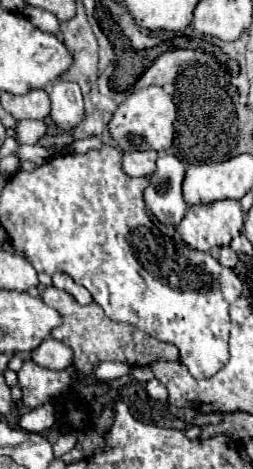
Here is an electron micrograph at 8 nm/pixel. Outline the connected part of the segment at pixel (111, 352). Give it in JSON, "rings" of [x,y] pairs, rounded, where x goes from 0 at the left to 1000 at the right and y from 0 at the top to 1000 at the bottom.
{"rings":[[[178,612],[162,625],[162,638],[233,663],[241,672],[241,693],[202,706],[202,719],[233,723],[289,748],[289,778],[304,783],[312,795],[360,795],[391,774],[407,770],[470,770],[502,774],[518,783],[557,783],[557,778],[597,778],[628,765],[652,770],[700,770],[708,765],[708,744],[676,731],[628,727],[565,706],[549,706],[526,693],[502,689],[462,689],[431,680],[407,659],[383,646],[360,650],[312,650],[273,625],[225,616],[225,612]]]}

